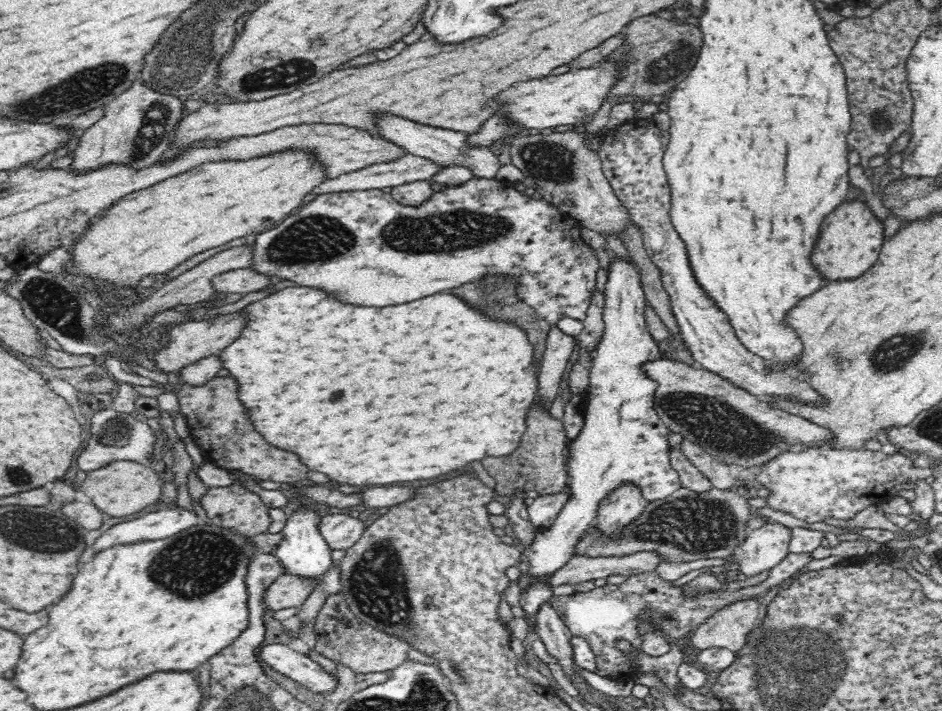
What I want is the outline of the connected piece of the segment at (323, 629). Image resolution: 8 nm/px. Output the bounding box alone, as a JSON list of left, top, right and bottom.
[314,593,410,674]

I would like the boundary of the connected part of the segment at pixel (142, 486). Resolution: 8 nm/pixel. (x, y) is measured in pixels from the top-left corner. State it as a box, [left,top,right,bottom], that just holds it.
[79,460,162,518]

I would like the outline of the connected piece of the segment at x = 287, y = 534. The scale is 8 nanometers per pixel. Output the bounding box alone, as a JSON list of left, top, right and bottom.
[274,503,334,585]

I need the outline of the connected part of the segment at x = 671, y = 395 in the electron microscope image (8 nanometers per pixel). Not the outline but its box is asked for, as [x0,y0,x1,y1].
[642,358,830,469]

